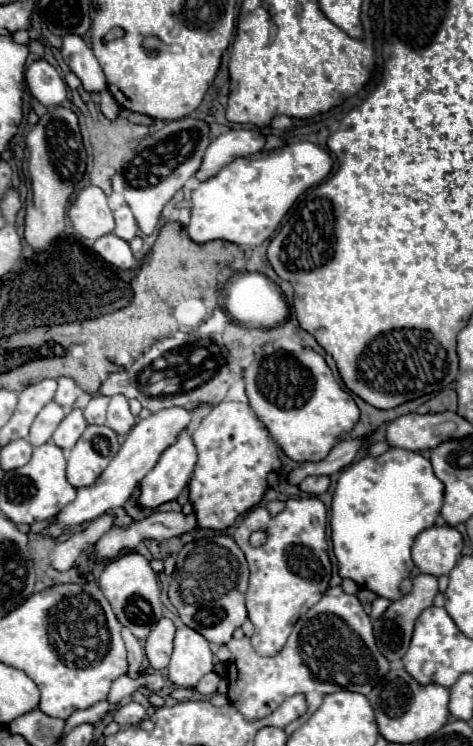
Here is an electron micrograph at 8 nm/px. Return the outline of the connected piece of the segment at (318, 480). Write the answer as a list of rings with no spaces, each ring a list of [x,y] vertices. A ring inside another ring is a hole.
[[[320,475],[320,477],[306,477],[302,483],[300,483],[300,489],[308,495],[322,495],[330,485],[330,477],[328,475]]]

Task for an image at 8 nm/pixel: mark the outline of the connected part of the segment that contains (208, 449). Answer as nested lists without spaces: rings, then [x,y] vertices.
[[[222,401],[214,405],[192,433],[192,441],[198,451],[198,463],[188,491],[194,515],[198,515],[198,529],[222,531],[232,527],[242,513],[260,503],[268,491],[268,475],[272,471],[282,475],[278,445],[246,403]]]

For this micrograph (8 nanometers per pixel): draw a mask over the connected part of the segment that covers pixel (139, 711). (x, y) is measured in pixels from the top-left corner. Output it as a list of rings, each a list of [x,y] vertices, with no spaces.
[[[128,703],[124,707],[120,707],[116,713],[114,713],[114,721],[118,721],[120,725],[138,725],[142,719],[146,717],[146,709],[140,705],[140,703]]]

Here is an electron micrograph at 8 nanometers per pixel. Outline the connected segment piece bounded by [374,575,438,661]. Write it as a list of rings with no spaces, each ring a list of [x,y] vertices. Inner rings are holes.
[[[418,575],[414,581],[414,587],[410,591],[410,595],[404,595],[402,599],[394,601],[386,613],[374,621],[374,635],[376,635],[376,643],[378,643],[378,649],[382,651],[382,655],[388,659],[388,661],[396,661],[396,659],[402,659],[404,653],[408,651],[410,647],[410,639],[412,639],[412,631],[414,631],[414,623],[418,619],[418,615],[430,607],[434,603],[434,597],[438,593],[438,579],[434,575]]]

